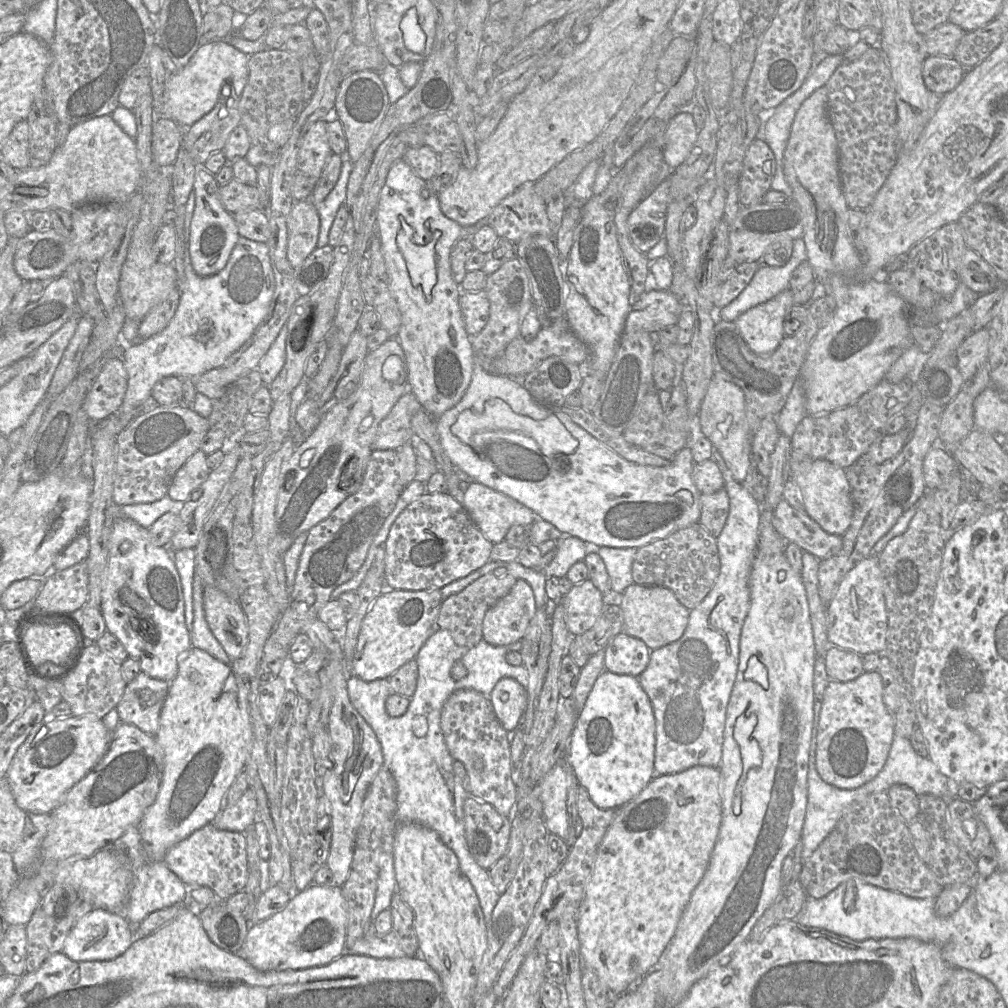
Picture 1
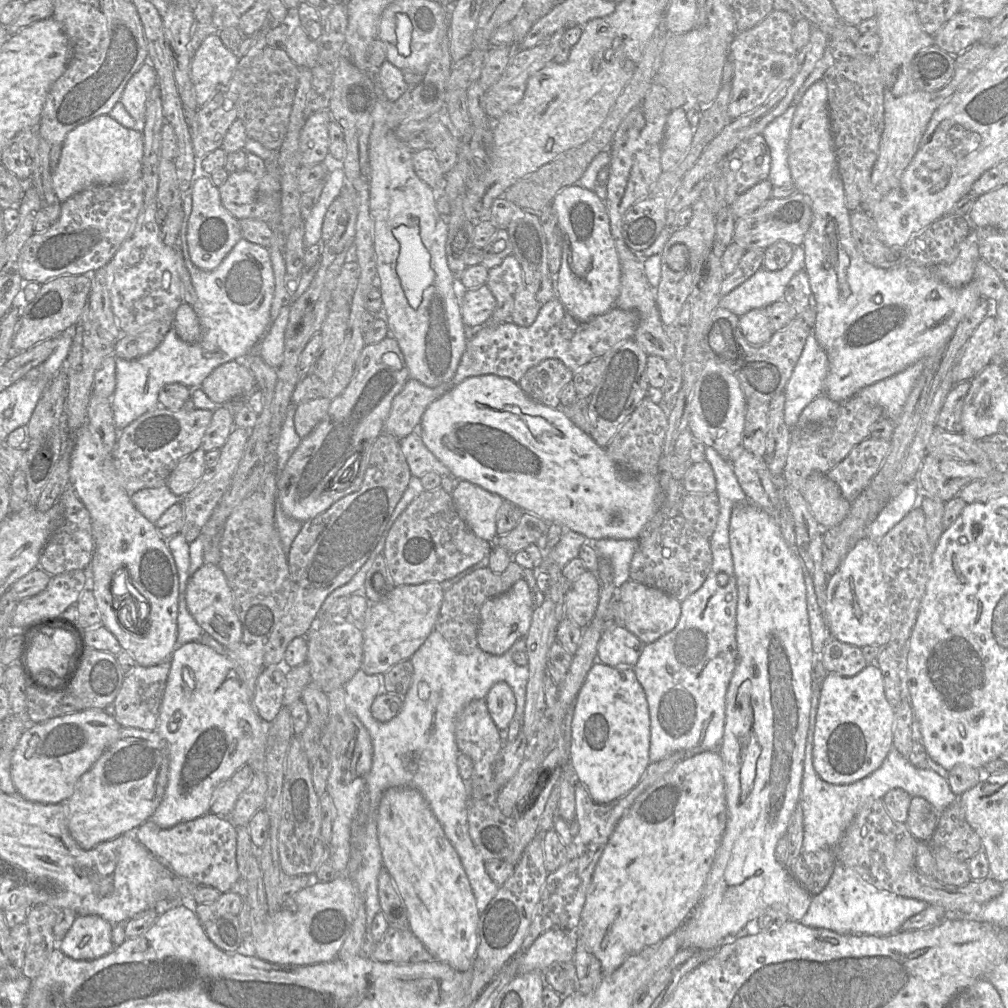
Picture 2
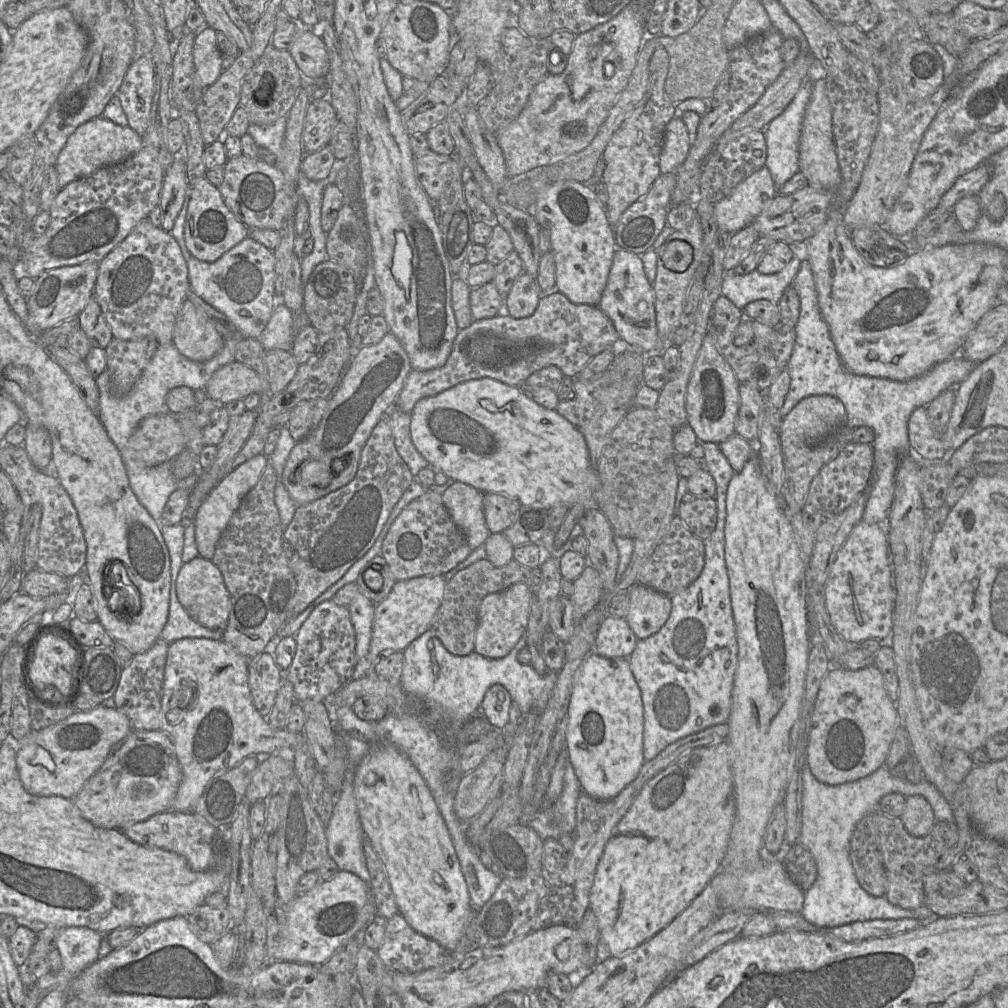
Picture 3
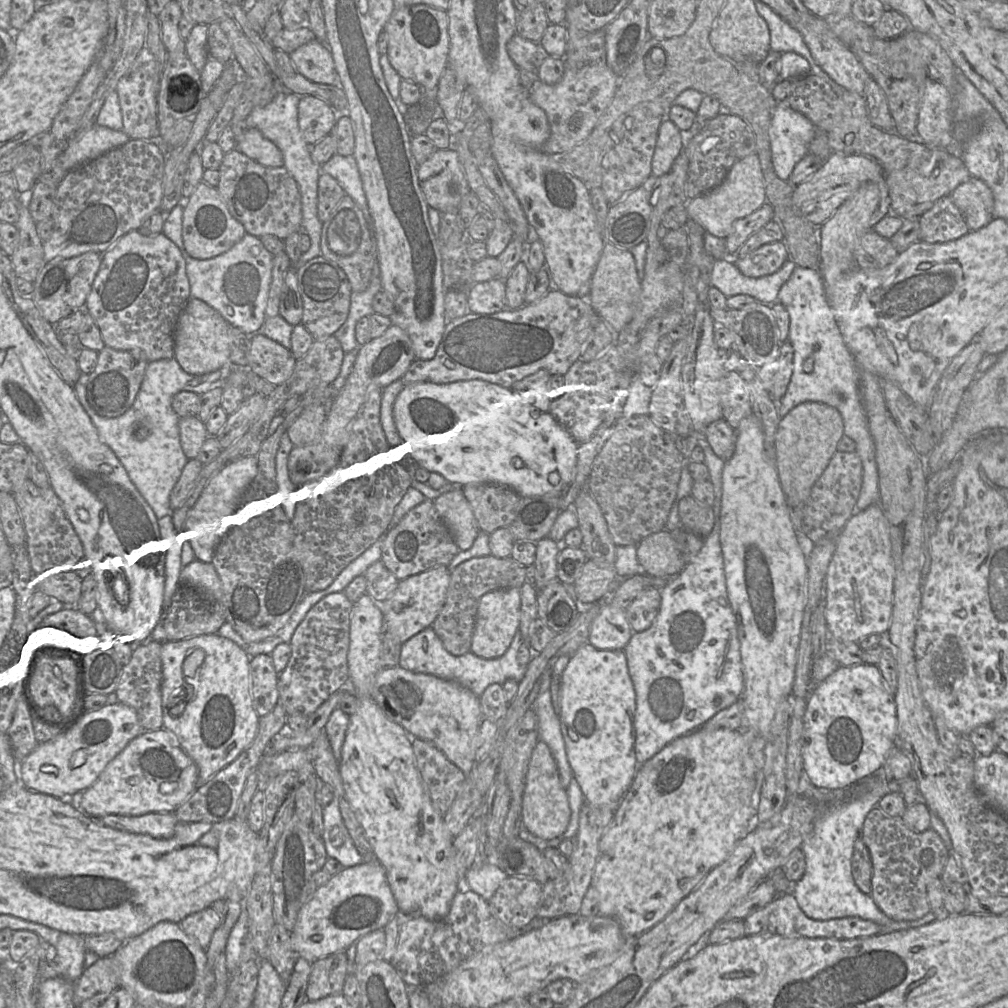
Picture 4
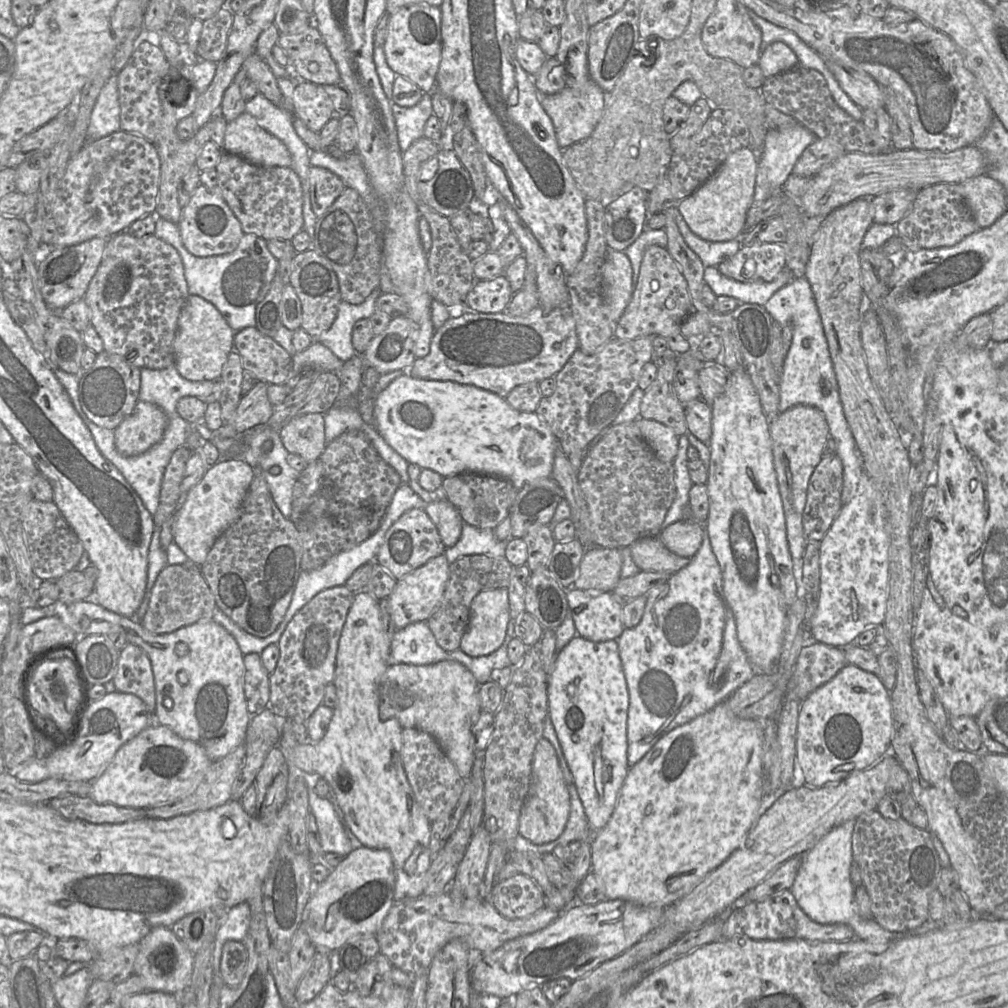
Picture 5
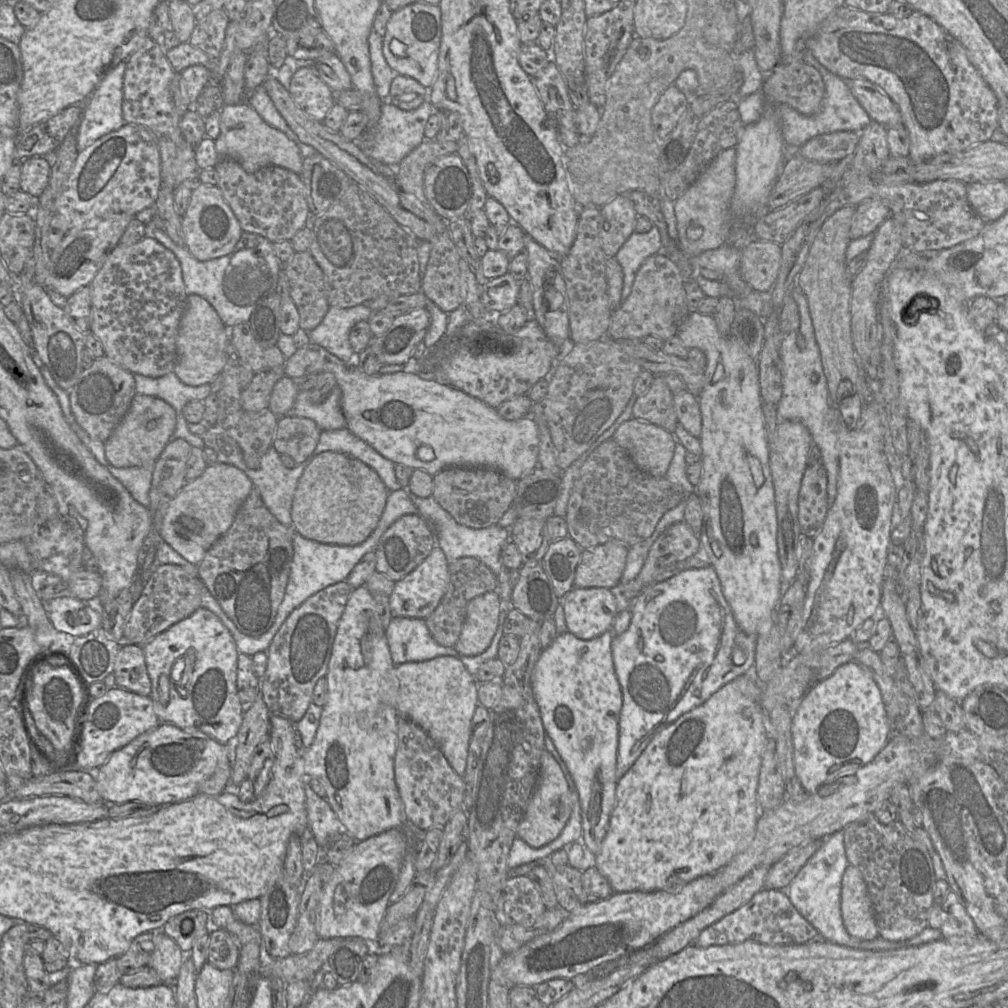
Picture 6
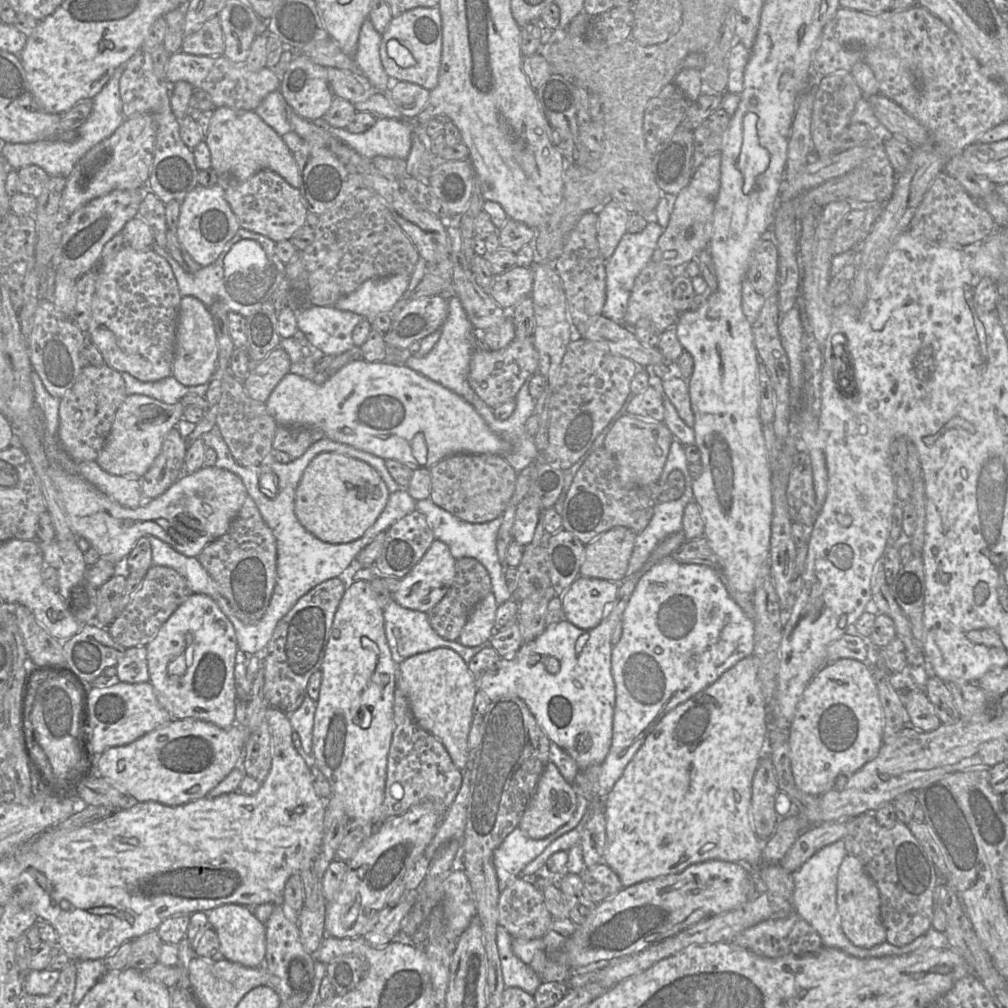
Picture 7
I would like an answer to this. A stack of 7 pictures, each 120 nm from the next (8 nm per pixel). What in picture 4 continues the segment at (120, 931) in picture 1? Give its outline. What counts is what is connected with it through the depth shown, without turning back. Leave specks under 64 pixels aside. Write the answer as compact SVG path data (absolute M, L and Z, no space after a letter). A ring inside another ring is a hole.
M60 933L55 946L56 963L58 977L75 983L82 975L85 966L84 960L86 948L84 936Z

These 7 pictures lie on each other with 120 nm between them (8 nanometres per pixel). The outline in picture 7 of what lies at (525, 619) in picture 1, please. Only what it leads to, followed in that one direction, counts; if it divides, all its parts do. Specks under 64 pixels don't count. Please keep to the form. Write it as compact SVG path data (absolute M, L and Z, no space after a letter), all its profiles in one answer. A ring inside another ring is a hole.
M491 592L473 609L458 641L467 647L488 642L495 632L496 611L495 595Z

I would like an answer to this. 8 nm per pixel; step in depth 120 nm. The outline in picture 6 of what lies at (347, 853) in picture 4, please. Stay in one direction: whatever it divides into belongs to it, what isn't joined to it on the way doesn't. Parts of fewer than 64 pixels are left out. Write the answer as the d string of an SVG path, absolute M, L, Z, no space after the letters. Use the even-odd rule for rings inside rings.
M305 785L308 827L320 848L327 848L344 832L343 825L330 804Z

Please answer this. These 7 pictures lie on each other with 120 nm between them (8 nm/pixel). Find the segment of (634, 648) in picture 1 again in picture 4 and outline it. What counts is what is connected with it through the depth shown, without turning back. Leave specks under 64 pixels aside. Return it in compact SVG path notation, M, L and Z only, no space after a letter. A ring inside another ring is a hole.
M608 598L601 603L600 612L591 624L589 643L601 650L624 650L633 633L626 611L614 606Z

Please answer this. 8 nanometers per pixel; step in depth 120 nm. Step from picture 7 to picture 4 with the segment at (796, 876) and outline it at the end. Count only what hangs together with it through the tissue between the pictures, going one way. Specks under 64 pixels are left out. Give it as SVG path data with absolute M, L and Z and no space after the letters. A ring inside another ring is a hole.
M881 771L849 788L849 798L833 803L820 811L818 818L807 834L801 848L805 855L806 869L803 877L793 884L792 894L799 907L809 918L830 920L854 917L875 922L889 932L907 930L930 924L936 920L936 914L928 912L913 921L895 921L887 917L876 905L873 898L863 893L855 884L852 875L852 856L856 840L861 837L861 830L868 813L882 797L892 793Z

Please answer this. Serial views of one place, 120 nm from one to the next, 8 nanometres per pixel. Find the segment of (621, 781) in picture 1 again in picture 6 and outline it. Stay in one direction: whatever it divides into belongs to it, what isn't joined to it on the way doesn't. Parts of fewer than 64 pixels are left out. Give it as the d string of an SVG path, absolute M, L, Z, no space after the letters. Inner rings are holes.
M612 629L590 640L580 639L569 631L558 634L553 640L553 642L548 647L542 650L539 656L539 659L535 664L535 667L533 669L532 676L531 676L532 689L533 689L535 700L539 707L545 733L552 739L554 746L556 747L560 756L566 763L579 794L581 816L582 816L581 841L585 845L588 851L588 857L591 856L590 860L588 860L591 863L593 863L593 858L600 851L601 844L607 834L611 812L616 802L616 787L618 783L616 778L616 761L617 761L617 750L618 750L618 739L619 739L619 719L620 719L620 712L622 709L623 696L622 696L621 686L615 672L614 662L612 657L613 638L614 638L614 632Z

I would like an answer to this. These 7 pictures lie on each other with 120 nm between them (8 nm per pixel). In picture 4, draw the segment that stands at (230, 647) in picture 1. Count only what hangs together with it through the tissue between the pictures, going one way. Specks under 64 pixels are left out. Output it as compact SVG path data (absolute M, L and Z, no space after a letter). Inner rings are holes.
M194 558L188 564L182 565L180 571L180 585L191 586L214 603L222 605L222 586L220 578L212 565Z

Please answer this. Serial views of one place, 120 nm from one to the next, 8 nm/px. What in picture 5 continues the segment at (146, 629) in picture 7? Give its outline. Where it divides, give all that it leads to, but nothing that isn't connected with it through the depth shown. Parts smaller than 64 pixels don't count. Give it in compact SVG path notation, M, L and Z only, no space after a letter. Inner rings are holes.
M189 562L168 564L157 576L141 624L151 633L168 634L199 621L213 619L216 606L215 597L198 565Z

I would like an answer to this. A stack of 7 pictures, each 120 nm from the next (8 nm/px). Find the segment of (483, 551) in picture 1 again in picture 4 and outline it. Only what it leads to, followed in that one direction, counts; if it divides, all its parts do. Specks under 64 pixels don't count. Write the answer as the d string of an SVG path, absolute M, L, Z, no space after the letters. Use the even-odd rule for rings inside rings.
M425 499L388 532L381 561L399 580L403 580L436 566L448 566L460 551L454 537L439 516L434 501Z

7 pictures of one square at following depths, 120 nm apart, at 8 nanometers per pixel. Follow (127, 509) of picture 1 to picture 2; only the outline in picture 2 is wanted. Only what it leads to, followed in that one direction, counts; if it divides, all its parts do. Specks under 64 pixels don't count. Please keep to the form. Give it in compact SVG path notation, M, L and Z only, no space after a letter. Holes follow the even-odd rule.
M165 484L157 488L141 489L131 496L131 500L135 508L155 524L169 507L182 502L183 497L175 495Z

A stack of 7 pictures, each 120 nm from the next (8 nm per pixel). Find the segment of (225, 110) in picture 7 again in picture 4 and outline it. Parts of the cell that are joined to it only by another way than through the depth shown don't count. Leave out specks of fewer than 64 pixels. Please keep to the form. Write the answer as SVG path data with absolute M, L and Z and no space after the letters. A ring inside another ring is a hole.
M249 128L235 149L266 167L282 167L284 164L278 147L256 128Z

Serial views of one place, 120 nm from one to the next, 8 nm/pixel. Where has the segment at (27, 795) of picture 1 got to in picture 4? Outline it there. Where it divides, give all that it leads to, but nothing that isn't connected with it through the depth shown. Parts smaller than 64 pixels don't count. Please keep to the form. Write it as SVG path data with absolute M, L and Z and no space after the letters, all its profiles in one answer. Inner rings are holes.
M117 702L98 710L85 710L76 719L58 728L60 733L46 743L38 743L20 762L20 777L26 788L61 798L88 789L108 763L143 731L137 712ZM43 765L53 765L55 772L43 772Z

